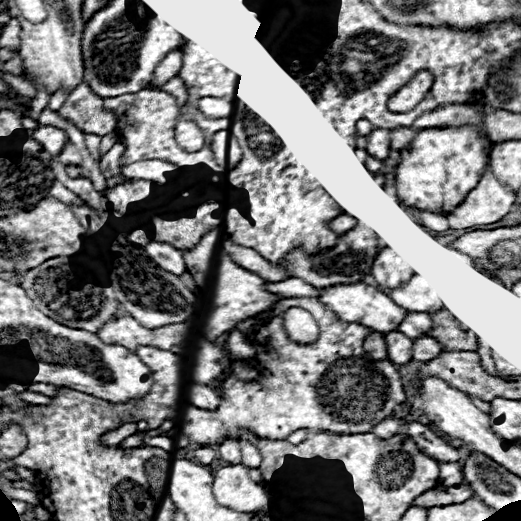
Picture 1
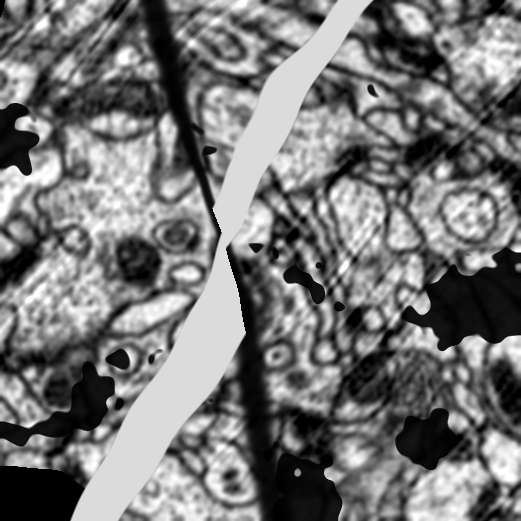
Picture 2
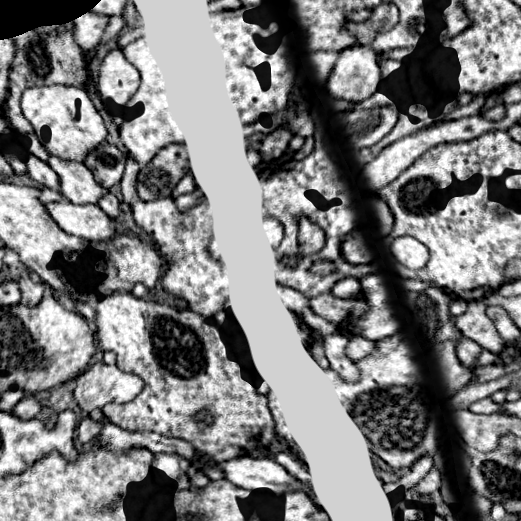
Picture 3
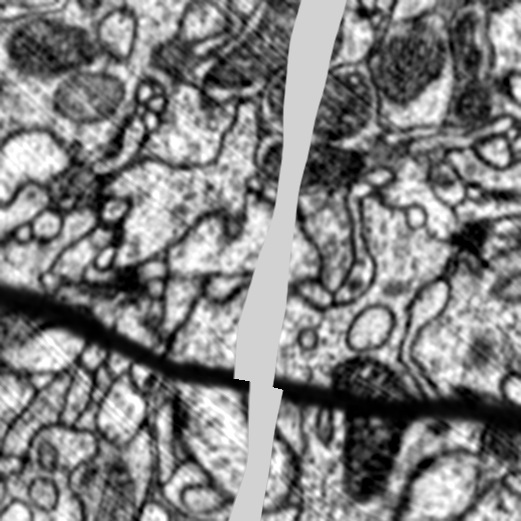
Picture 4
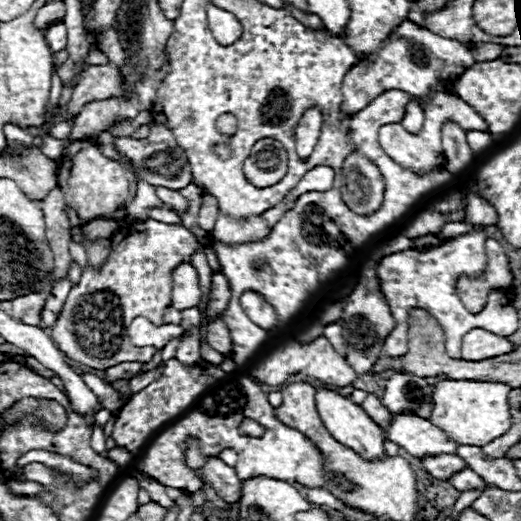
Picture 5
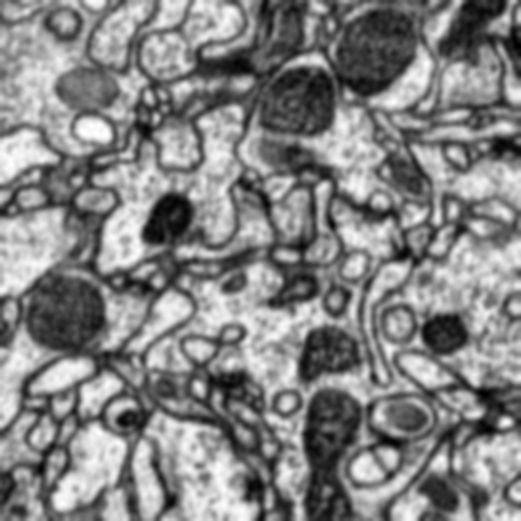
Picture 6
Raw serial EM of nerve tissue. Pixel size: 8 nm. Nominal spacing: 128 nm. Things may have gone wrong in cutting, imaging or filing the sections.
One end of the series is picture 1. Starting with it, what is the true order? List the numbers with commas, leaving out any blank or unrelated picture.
1, 4, 6, 3, 5, 2

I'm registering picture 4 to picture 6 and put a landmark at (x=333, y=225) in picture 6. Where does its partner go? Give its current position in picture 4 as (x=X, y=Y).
(x=361, y=242)

